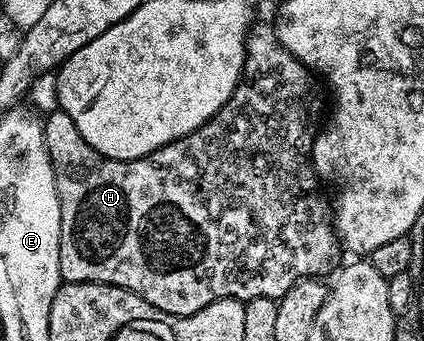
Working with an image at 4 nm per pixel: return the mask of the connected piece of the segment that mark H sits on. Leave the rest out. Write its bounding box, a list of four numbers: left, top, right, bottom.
[43,22,341,315]

